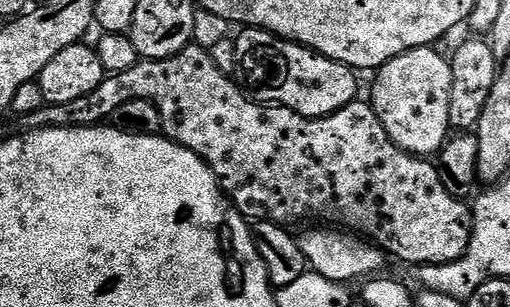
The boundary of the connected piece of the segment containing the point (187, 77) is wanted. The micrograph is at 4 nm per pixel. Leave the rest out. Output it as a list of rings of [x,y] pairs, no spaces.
[[[190,43],[183,51],[179,51],[175,55],[171,55],[167,59],[155,59],[154,61],[148,59],[138,60],[135,67],[131,67],[131,71],[123,71],[122,73],[110,73],[103,79],[103,83],[99,83],[99,87],[95,87],[95,91],[90,91],[88,95],[81,96],[80,99],[74,99],[71,103],[59,103],[58,105],[44,105],[39,111],[35,111],[30,115],[30,117],[24,118],[23,125],[26,130],[32,131],[34,129],[91,129],[97,126],[100,126],[102,123],[108,122],[113,116],[115,107],[123,107],[123,103],[127,103],[131,99],[143,99],[144,101],[151,102],[155,108],[159,111],[159,119],[161,120],[161,133],[164,136],[168,137],[169,140],[174,141],[176,145],[182,145],[191,150],[195,155],[199,155],[199,159],[203,159],[207,163],[207,167],[215,175],[215,179],[220,183],[222,191],[225,192],[225,196],[232,201],[234,207],[240,211],[242,217],[248,219],[250,222],[256,223],[259,221],[270,221],[276,225],[283,225],[286,227],[294,227],[300,221],[313,221],[309,223],[316,223],[321,227],[332,227],[337,231],[348,231],[350,234],[356,235],[366,241],[372,241],[377,248],[385,252],[390,258],[398,257],[401,261],[406,261],[407,264],[413,265],[412,267],[420,267],[423,265],[442,265],[443,263],[451,263],[455,259],[459,259],[467,251],[467,243],[471,239],[471,231],[473,230],[473,215],[470,209],[470,206],[466,204],[462,198],[451,195],[447,191],[447,187],[443,187],[443,179],[439,179],[439,171],[437,170],[436,164],[432,160],[426,159],[424,157],[418,157],[415,153],[409,153],[405,149],[400,149],[400,147],[389,138],[387,131],[383,127],[383,123],[379,119],[379,115],[374,111],[372,104],[368,100],[358,99],[350,103],[347,107],[343,107],[339,111],[335,111],[331,115],[326,117],[304,117],[299,115],[295,111],[290,109],[284,109],[282,105],[270,105],[268,103],[258,103],[253,100],[252,96],[232,76],[224,74],[223,71],[215,65],[209,54],[209,50],[199,47],[198,45]]]

